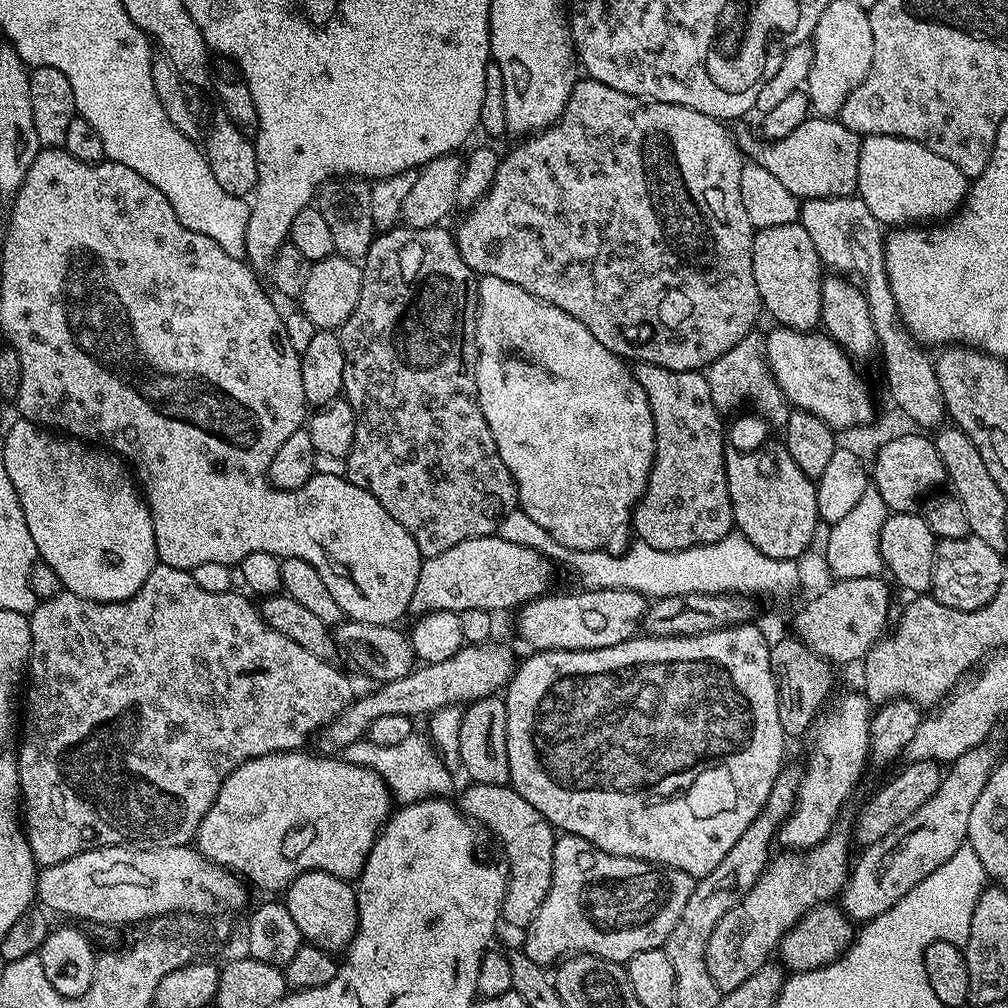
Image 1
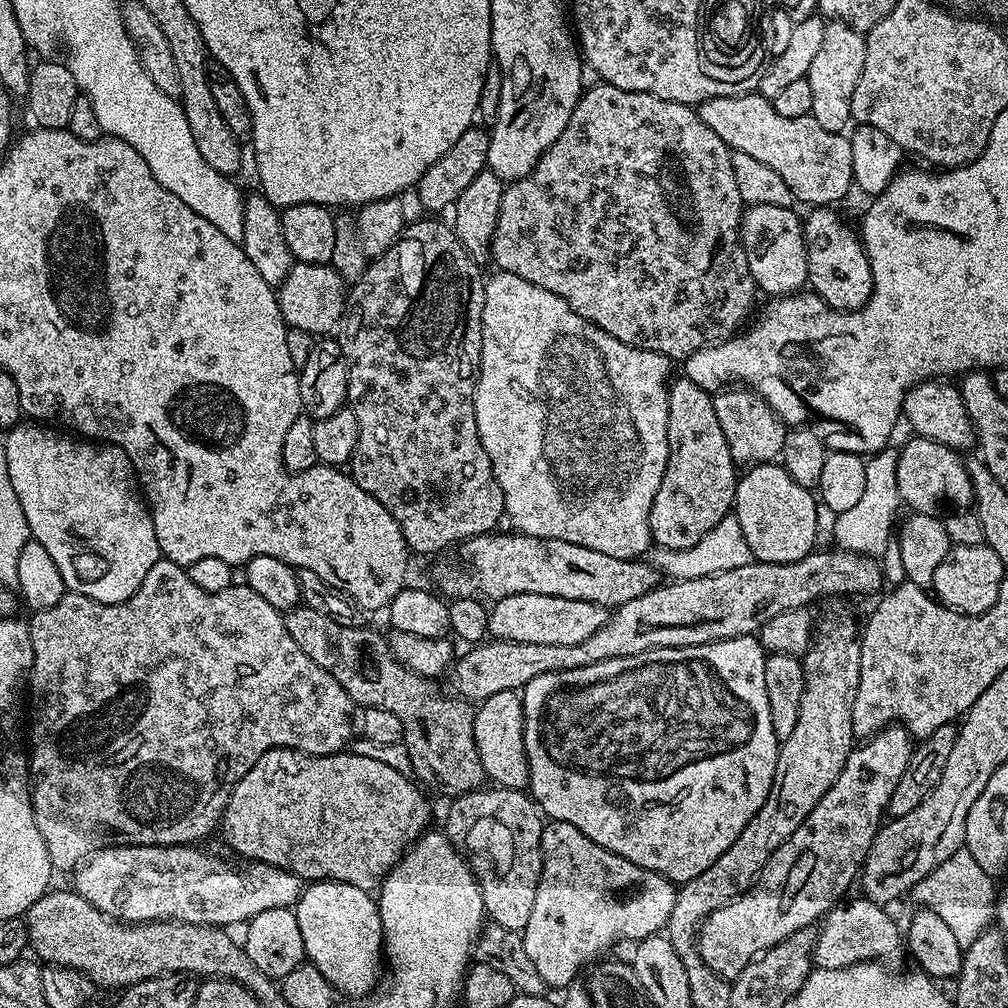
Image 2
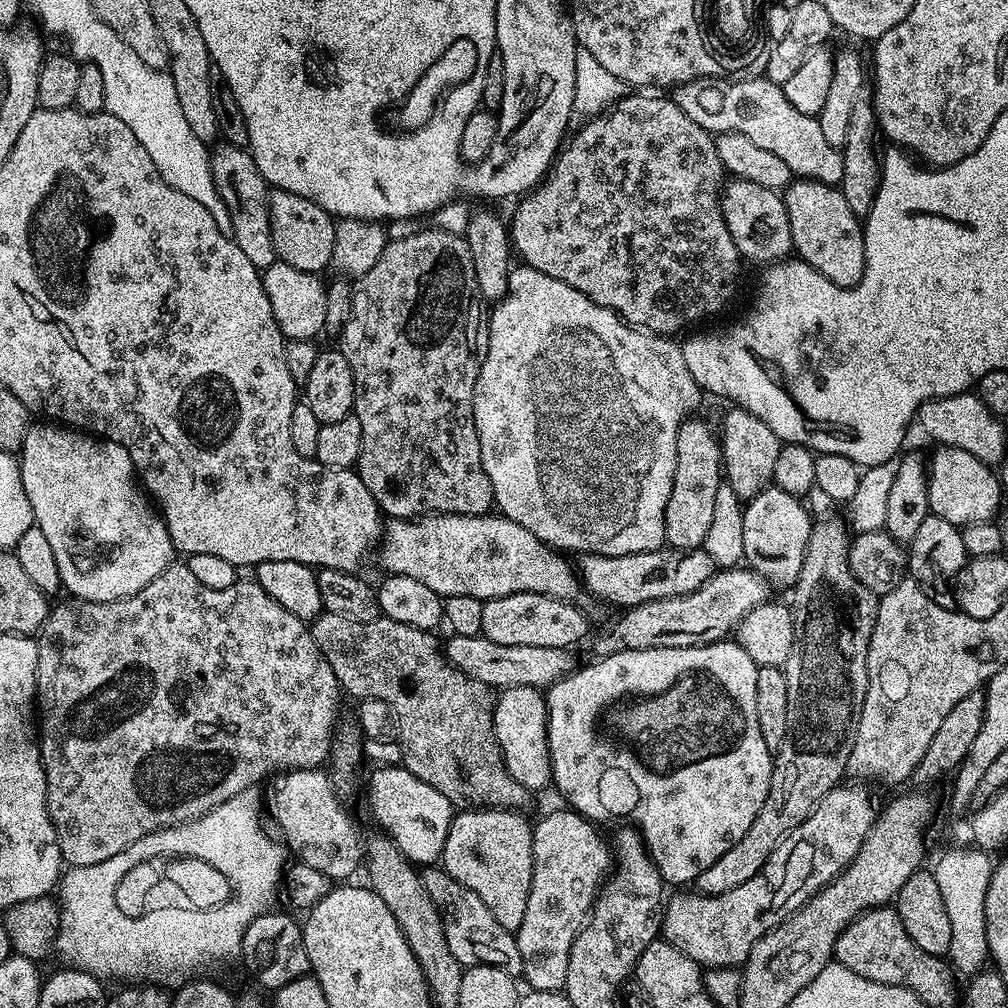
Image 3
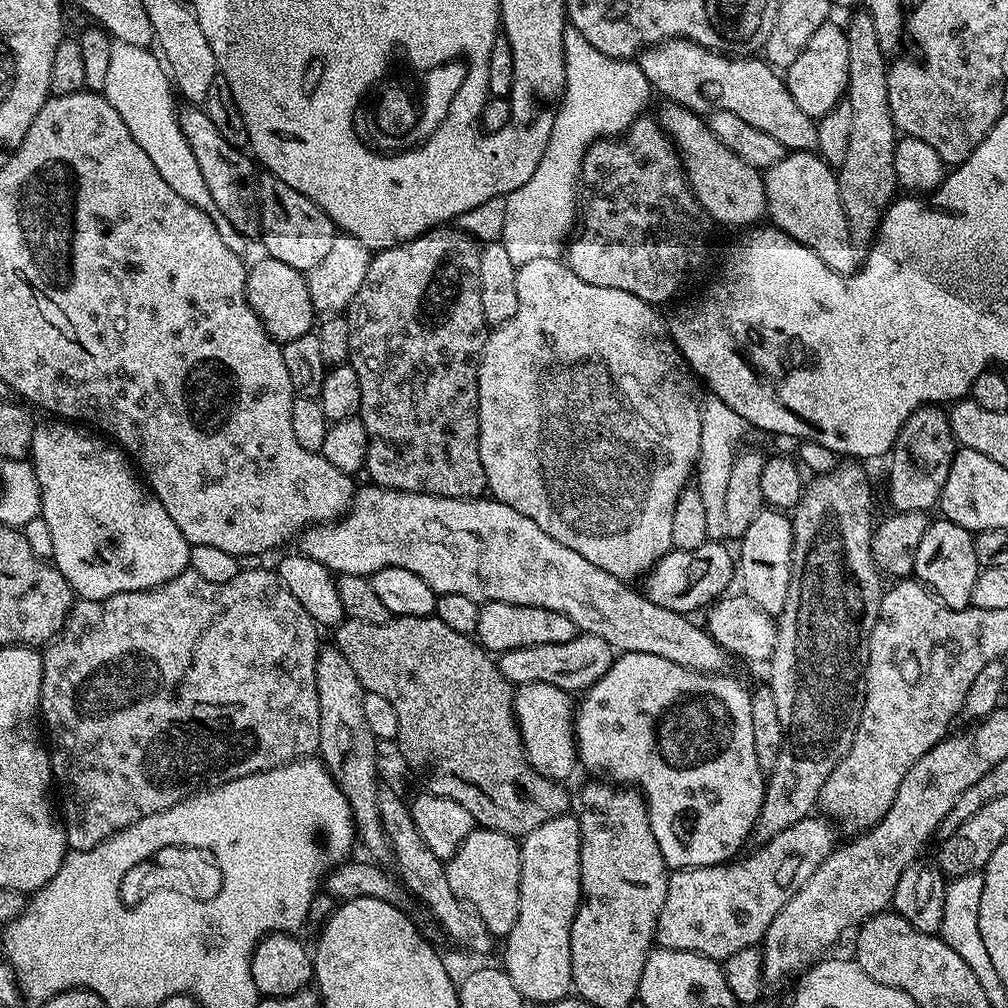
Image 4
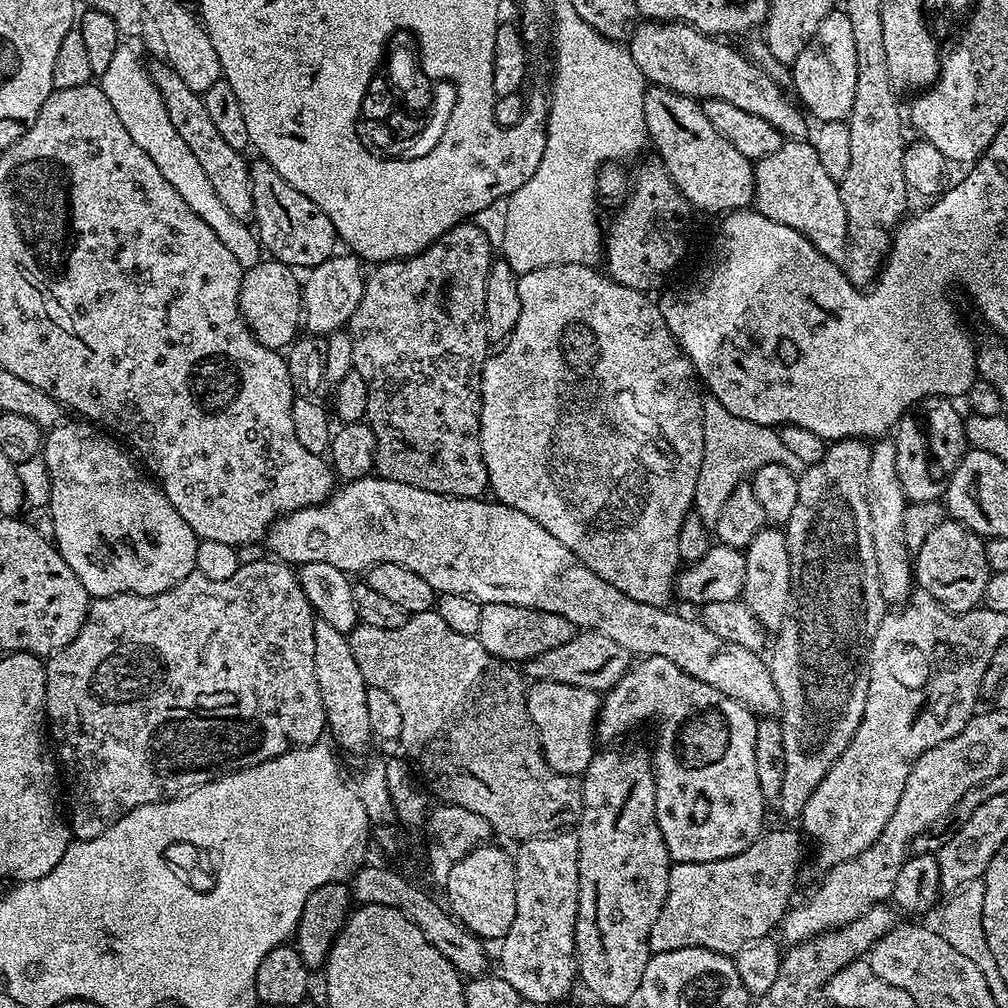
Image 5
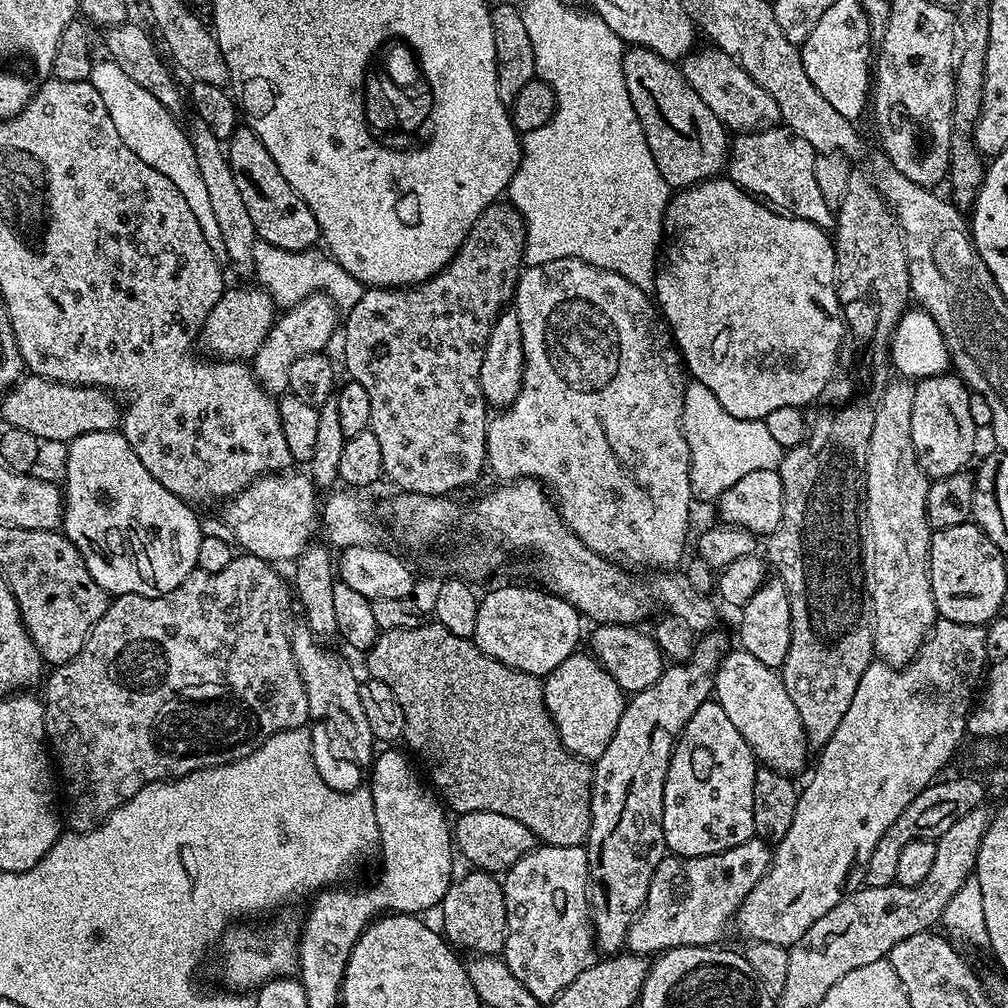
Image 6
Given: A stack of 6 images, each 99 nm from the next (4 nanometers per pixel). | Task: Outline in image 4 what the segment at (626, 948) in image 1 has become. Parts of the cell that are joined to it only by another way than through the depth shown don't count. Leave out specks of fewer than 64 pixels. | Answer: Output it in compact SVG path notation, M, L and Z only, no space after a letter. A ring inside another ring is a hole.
M575 815L552 816L542 826L530 830L520 844L520 893L518 922L503 941L502 967L525 1001L537 1000L550 1006L573 991L570 962L570 926L580 909L580 822Z

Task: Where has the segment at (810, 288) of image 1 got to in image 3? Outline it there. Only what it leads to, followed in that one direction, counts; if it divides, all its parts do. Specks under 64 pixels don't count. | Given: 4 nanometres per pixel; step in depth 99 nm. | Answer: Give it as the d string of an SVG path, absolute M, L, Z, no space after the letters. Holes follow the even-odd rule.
M732 178L721 191L720 205L726 230L730 230L730 238L734 238L734 246L745 261L767 266L785 259L793 251L784 197L777 189Z

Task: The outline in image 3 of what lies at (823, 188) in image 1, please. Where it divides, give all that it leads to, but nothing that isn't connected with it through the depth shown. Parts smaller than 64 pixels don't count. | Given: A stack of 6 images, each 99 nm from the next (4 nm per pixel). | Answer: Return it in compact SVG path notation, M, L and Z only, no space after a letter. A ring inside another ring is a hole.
M693 78L675 89L674 99L677 106L707 132L746 134L746 138L750 138L757 146L782 158L782 162L790 166L793 177L839 185L844 169L844 153L826 142L819 119L794 110L781 85L766 78L744 79L748 78Z

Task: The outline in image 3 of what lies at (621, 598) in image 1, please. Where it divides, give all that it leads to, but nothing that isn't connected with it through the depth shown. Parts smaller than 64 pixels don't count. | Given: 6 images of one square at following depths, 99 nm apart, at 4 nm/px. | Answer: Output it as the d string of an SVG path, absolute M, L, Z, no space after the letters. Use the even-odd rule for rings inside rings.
M533 592L506 594L506 598L484 601L482 606L482 634L490 642L502 642L502 646L550 646L571 649L588 632L588 620L584 612L571 600L559 600L553 596L543 596Z

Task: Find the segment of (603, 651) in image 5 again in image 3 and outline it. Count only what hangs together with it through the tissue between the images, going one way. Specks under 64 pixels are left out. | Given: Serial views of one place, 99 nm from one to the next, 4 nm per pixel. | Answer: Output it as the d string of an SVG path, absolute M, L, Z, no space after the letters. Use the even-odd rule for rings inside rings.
M483 634L478 636L447 637L442 651L449 664L462 670L470 678L487 684L493 690L530 686L547 689L548 685L558 682L562 677L575 672L578 667L575 651L550 646L502 646L502 642L490 642Z

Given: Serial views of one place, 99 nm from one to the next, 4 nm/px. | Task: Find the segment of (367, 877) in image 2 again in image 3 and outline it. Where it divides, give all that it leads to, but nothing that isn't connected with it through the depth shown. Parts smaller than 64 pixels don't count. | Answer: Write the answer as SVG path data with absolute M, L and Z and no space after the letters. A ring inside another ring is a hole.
M380 766L368 780L368 804L372 807L372 816L380 823L381 833L393 840L401 854L416 866L432 866L444 855L446 834L450 834L450 822L454 815L454 806L446 794L426 786L409 768L403 766ZM293 768L273 775L267 784L268 793L262 796L267 815L269 812L276 819L291 855L293 852L299 863L326 874L333 882L347 881L344 879L359 864L361 867L362 840L360 844L360 832L351 814L340 805L341 797L332 787L329 773L320 768Z

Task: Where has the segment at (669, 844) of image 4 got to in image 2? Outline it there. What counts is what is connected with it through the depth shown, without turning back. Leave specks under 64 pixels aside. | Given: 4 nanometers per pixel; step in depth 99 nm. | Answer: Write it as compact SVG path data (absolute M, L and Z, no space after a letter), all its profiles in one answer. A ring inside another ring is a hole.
M755 635L735 636L729 640L716 640L713 644L699 644L685 648L655 648L642 654L633 656L615 656L602 662L594 662L590 666L578 666L576 670L558 670L550 674L538 674L522 689L522 703L524 706L524 756L528 759L528 787L533 800L536 801L539 811L548 820L570 822L570 826L578 826L590 842L598 842L606 850L634 862L634 866L642 866L645 870L654 870L662 874L667 880L679 886L698 878L702 870L714 866L726 850L730 850L730 842L742 834L746 822L758 814L762 802L766 802L766 794L770 794L770 786L774 782L776 759L780 753L780 744L774 734L774 726L770 726L770 702L766 698L766 653ZM591 688L688 688L688 752L684 752L684 736L672 728L672 724L680 724L680 716L672 712L672 720L664 724L664 712L660 712L660 724L652 724L648 716L644 716L644 724L640 720L632 720L632 724L612 724L612 716L608 716L608 724L560 724L560 696L566 690L572 690L572 696L580 700L580 690ZM652 736L656 736L656 744L660 744L660 752L680 752L680 756L640 756L640 744L652 744Z

